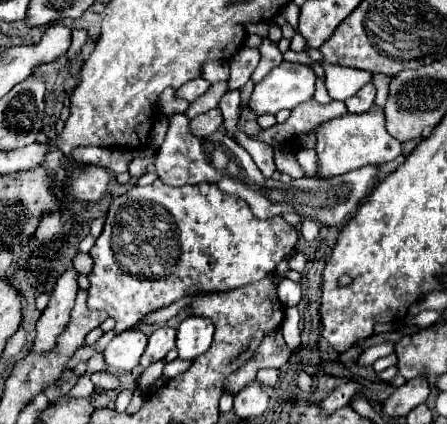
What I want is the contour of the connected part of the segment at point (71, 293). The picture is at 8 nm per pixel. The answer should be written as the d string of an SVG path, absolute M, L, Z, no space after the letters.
M76 270L64 272L58 278L56 288L50 296L50 302L36 322L36 340L34 340L34 346L32 346L34 354L44 356L44 354L52 352L58 336L68 326L70 312L74 308L74 300L76 300L76 294L78 294L76 278L78 278Z

